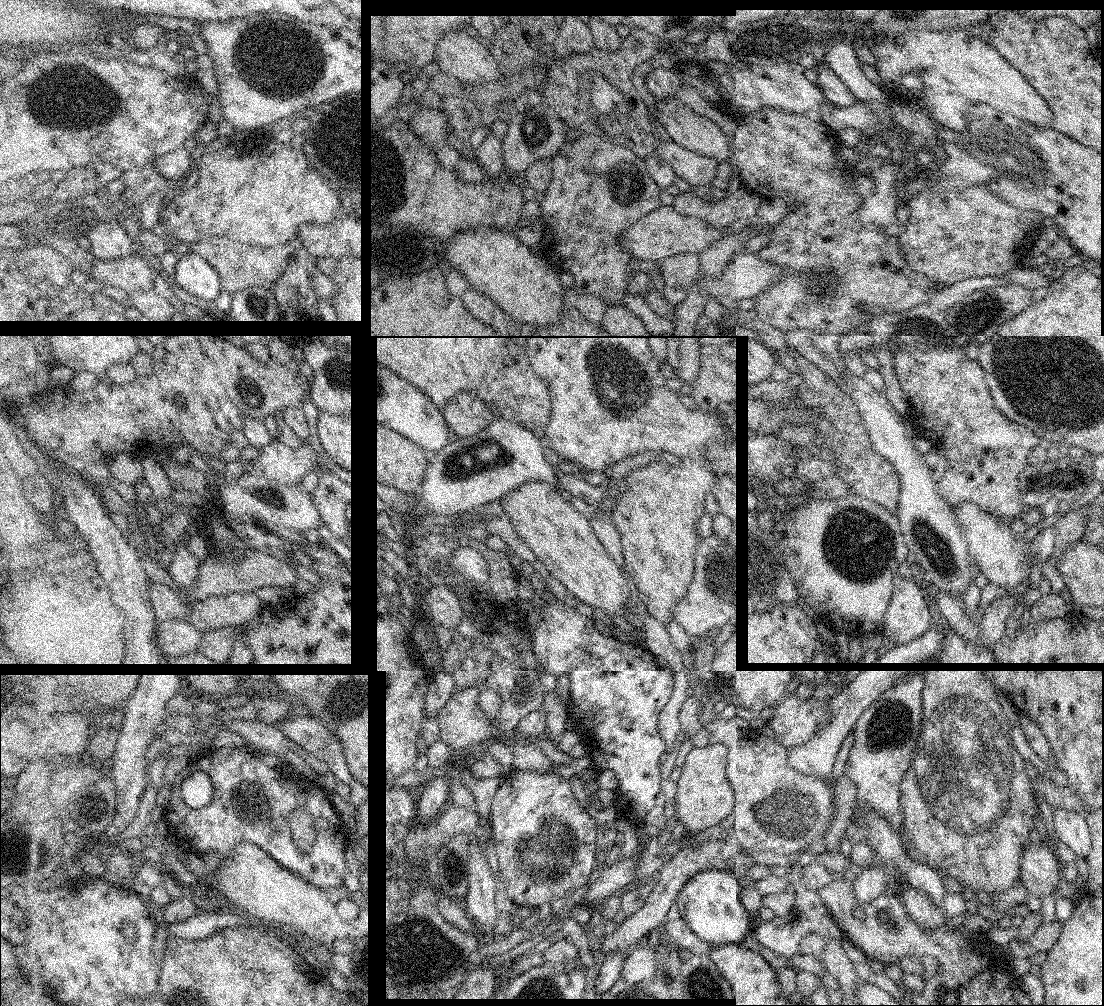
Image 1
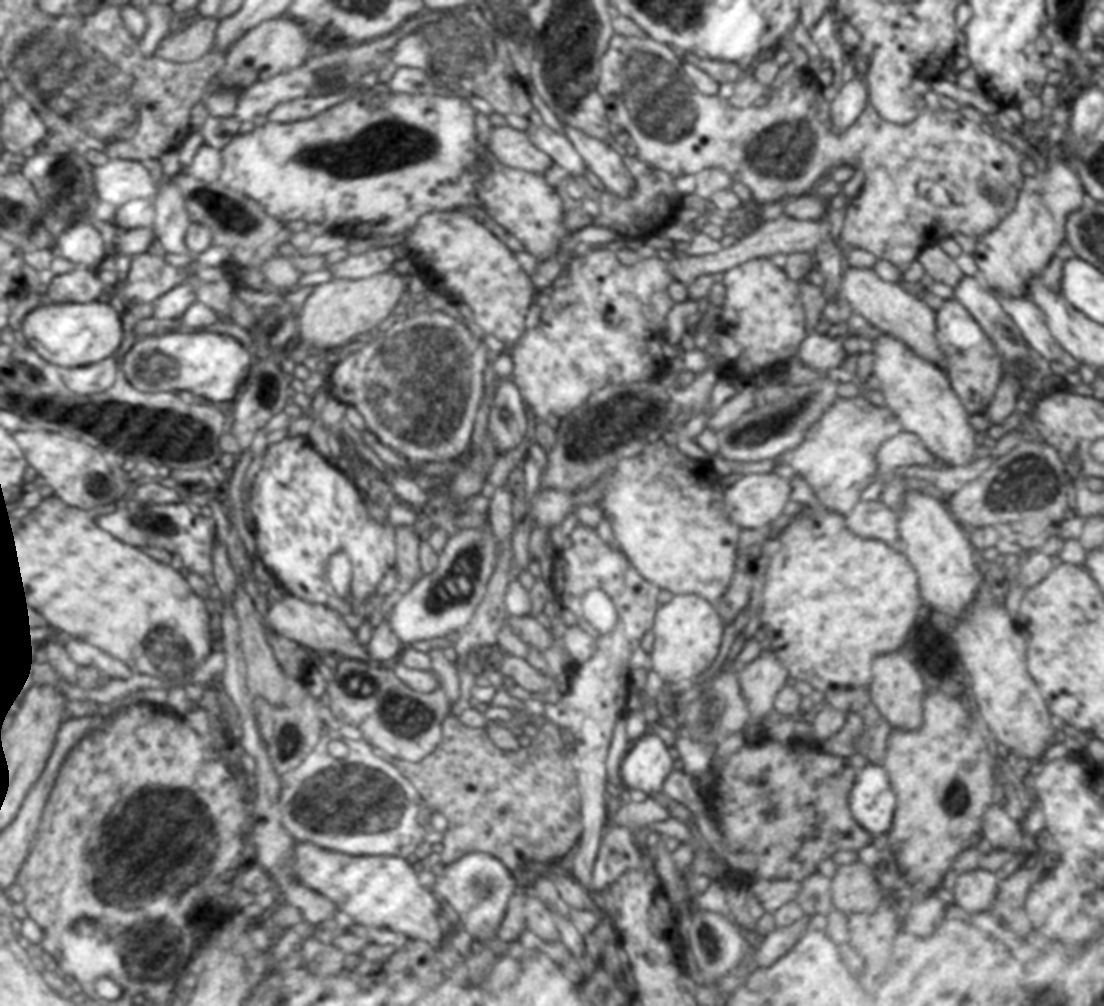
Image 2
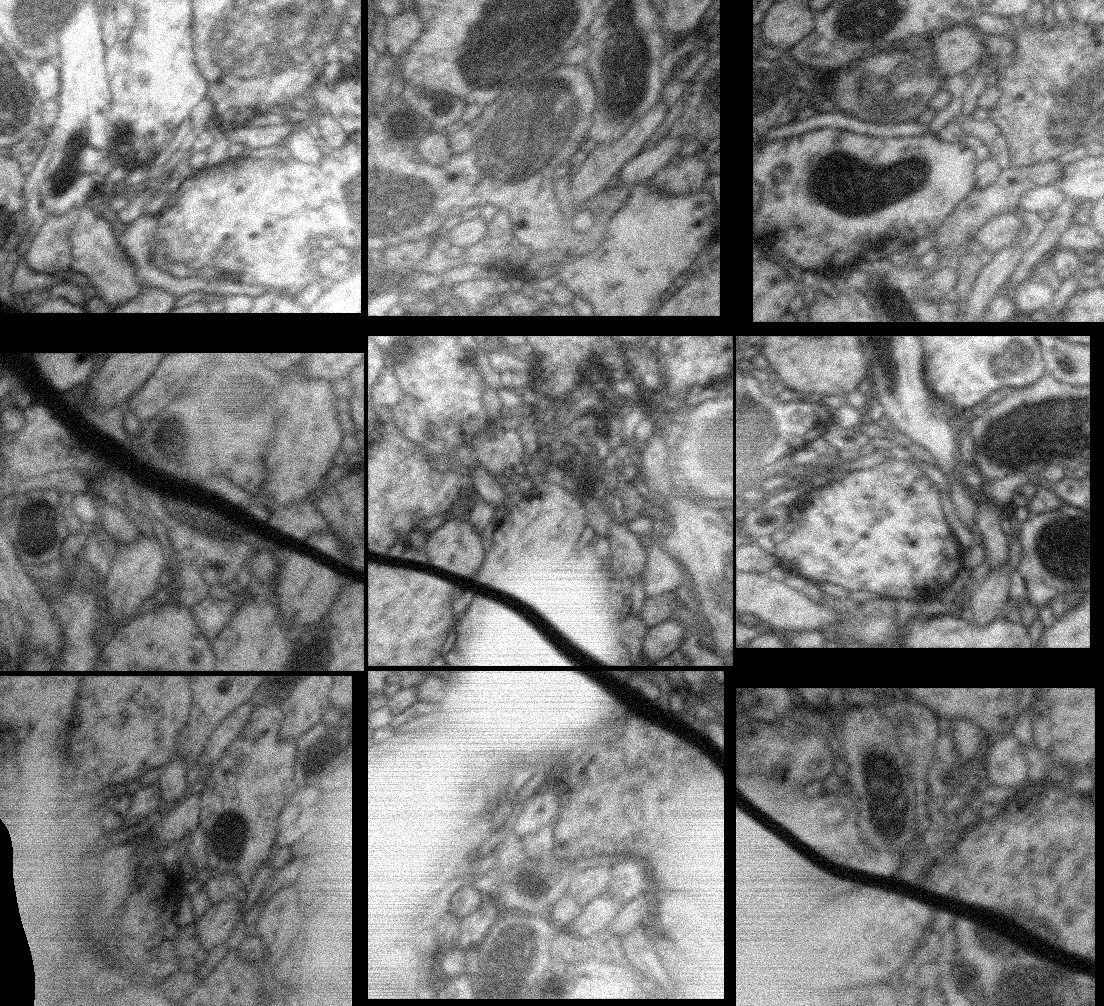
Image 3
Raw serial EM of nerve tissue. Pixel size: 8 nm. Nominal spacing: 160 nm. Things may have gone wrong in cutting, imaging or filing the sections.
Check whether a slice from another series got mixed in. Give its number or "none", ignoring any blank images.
none

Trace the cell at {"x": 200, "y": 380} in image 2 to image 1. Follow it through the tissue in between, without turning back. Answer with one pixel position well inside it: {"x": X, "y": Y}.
{"x": 722, "y": 910}

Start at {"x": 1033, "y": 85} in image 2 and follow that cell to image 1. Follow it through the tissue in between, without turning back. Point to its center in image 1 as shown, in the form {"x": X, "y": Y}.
{"x": 961, "y": 72}

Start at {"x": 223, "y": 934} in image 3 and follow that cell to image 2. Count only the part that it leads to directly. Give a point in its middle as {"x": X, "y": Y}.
{"x": 974, "y": 891}

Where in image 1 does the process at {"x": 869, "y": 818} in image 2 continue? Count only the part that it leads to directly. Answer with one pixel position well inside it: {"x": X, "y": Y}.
{"x": 192, "y": 275}

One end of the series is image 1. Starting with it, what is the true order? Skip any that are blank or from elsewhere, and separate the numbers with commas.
1, 3, 2

